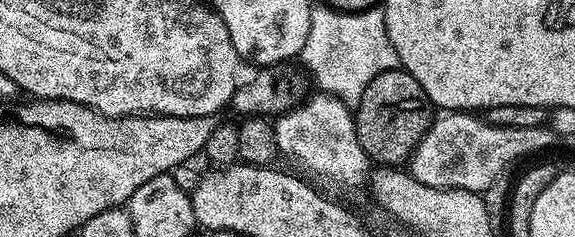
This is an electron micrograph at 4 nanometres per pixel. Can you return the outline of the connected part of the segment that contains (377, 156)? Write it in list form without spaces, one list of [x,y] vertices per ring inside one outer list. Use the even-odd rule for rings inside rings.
[[[397,67],[377,74],[377,78],[365,86],[365,94],[361,94],[361,102],[353,115],[357,138],[368,158],[379,166],[399,166],[402,160],[403,163],[410,161],[412,152],[431,128],[433,105],[417,78]]]

